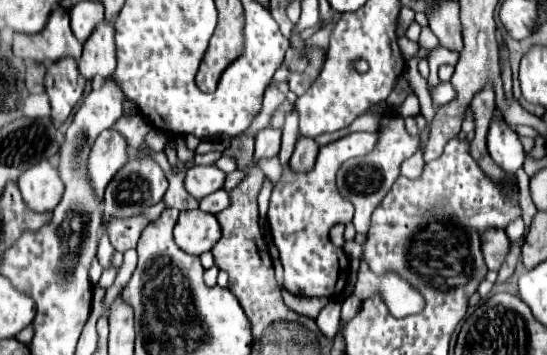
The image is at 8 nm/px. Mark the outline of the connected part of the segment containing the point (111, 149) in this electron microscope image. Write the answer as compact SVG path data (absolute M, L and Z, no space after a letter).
M102 131L96 143L92 145L86 169L90 185L94 187L98 199L102 199L104 189L116 175L116 171L120 171L122 165L126 165L128 161L126 149L128 149L126 141L116 131Z

